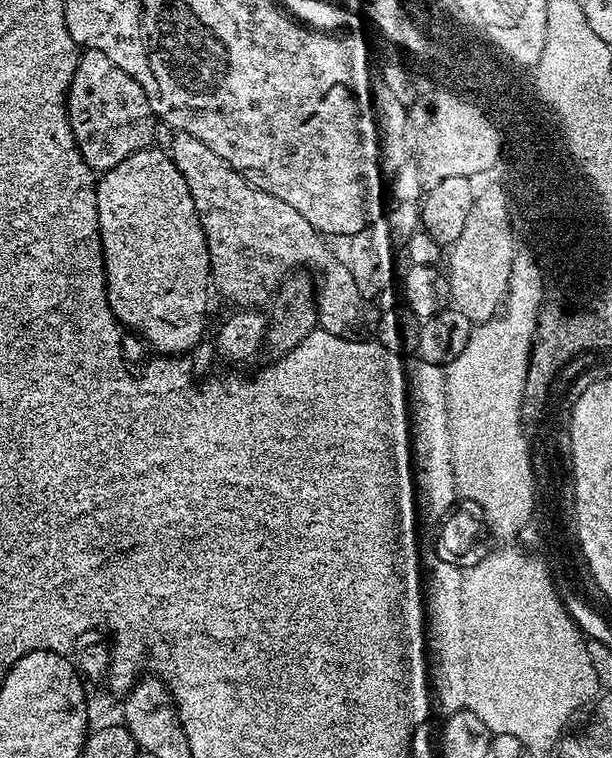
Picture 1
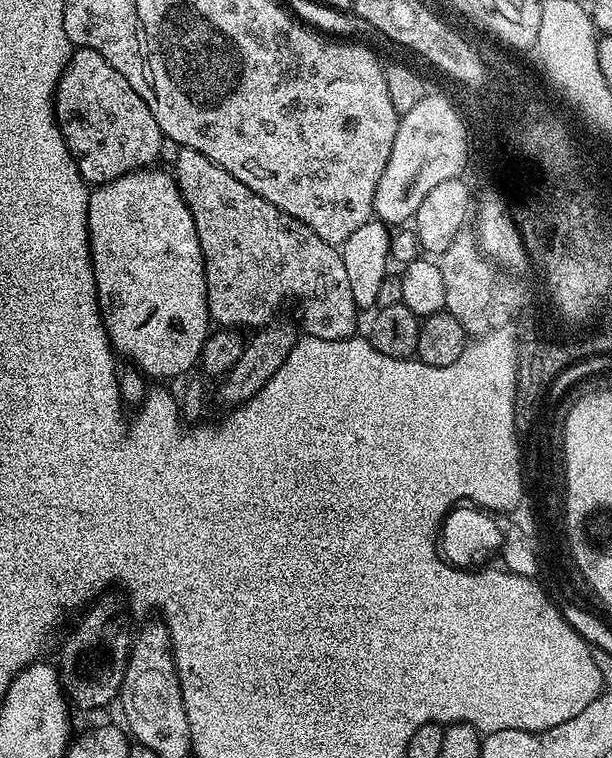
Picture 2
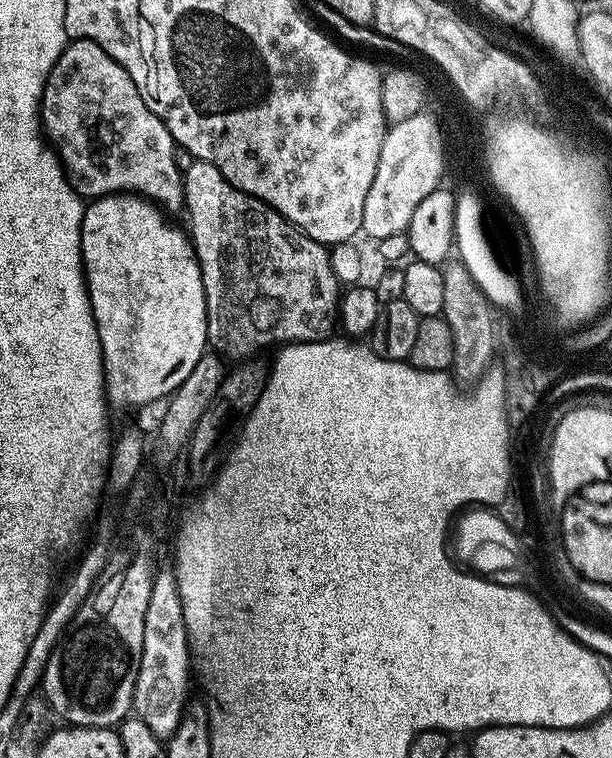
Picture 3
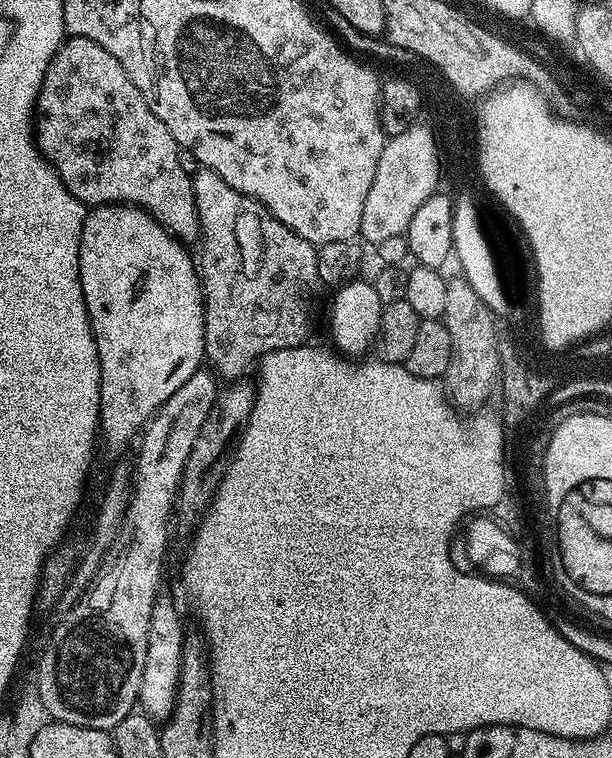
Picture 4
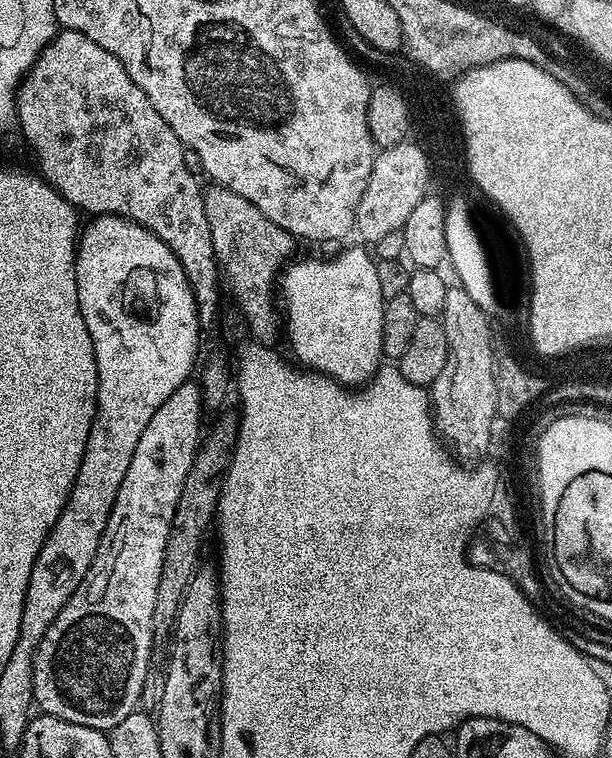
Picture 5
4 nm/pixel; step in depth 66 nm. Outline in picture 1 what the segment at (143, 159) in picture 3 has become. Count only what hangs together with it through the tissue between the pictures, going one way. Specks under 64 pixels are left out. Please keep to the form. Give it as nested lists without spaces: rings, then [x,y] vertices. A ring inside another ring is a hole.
[[[85,48],[74,70],[74,78],[68,91],[68,121],[74,134],[74,142],[93,172],[103,174],[118,162],[130,158],[143,148],[153,147],[154,126],[157,122],[154,110],[146,98],[146,90],[126,74],[102,50]]]

